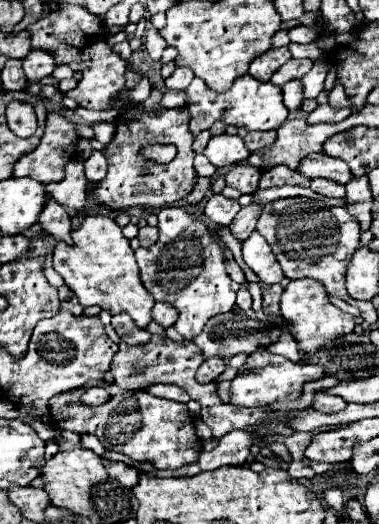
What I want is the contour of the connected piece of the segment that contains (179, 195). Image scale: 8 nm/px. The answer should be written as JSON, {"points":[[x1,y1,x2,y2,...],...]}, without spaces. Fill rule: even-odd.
{"points":[[153,90,151,96,139,104,139,110,125,110,121,118,117,120,117,134,113,142,107,146,107,160,109,160,109,172,103,182,97,184,97,188,91,192,93,200,109,210,123,210,131,206,153,206,163,208,171,206,173,202,179,202,189,196,193,186,197,184,197,172,193,170,193,158,195,152,191,150,193,136,189,132,189,112,187,108,173,108,173,110,161,110,155,116,149,116,145,108,155,108,161,100,161,92],[149,144,173,144,177,146,177,156,171,164,157,164,147,158,143,158,139,152,141,148],[147,168,149,174,141,176,139,170]]}

